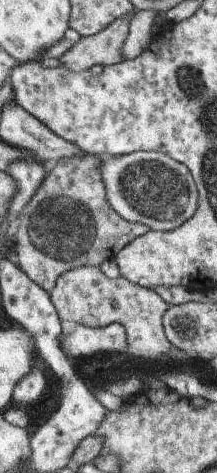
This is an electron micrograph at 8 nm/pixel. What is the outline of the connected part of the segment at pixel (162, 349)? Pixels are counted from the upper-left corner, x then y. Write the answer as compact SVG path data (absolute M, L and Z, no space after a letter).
M83 266L63 272L48 296L59 321L73 321L87 328L101 328L114 322L124 327L125 348L121 355L101 354L85 358L79 365L81 381L91 394L98 391L101 381L116 382L133 376L142 382L146 377L185 373L179 370L178 360L167 359L173 347L163 333L161 318L168 304L154 291L136 286L122 277L106 278L97 267Z

